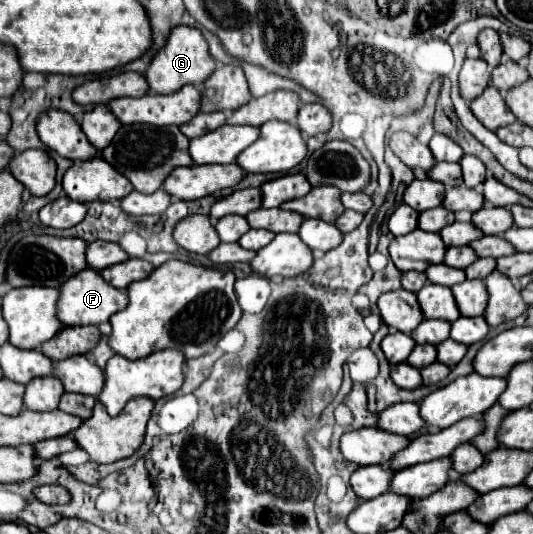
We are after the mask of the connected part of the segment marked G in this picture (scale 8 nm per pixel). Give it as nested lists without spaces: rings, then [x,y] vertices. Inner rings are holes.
[[[178,26],[178,28],[172,28],[166,46],[152,60],[146,72],[146,80],[150,84],[150,90],[154,90],[156,94],[172,94],[172,92],[178,92],[186,84],[202,84],[216,68],[218,64],[210,56],[208,42],[202,36],[202,32],[198,28]]]

